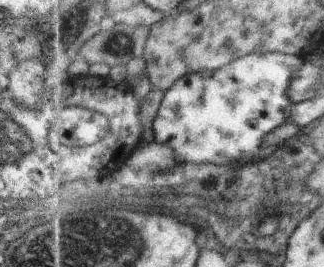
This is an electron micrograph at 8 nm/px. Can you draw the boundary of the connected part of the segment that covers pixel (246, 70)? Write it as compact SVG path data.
M253 53L238 58L233 64L222 69L191 73L178 80L162 100L154 120L156 140L168 144L176 153L177 160L184 163L230 163L246 156L248 160L260 157L264 151L260 145L264 139L284 123L290 123L296 101L289 94L295 73L308 61L307 56L287 53Z

